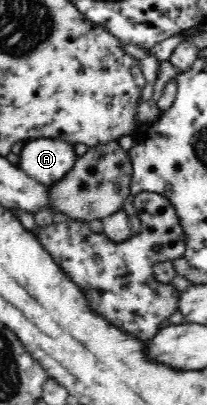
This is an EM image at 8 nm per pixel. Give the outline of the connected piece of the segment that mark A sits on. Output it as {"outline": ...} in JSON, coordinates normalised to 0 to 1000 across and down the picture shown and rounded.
{"outline":[[[271,341],[121,348],[92,385],[97,420],[208,457],[304,440],[367,395],[353,360]]]}

